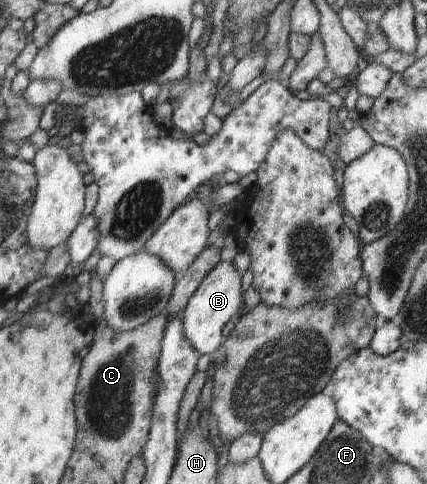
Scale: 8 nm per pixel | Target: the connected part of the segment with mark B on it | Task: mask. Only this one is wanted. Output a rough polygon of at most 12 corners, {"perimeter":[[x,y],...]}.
{"perimeter":[[219,262],[182,311],[199,355],[222,346],[239,315],[242,276]]}

